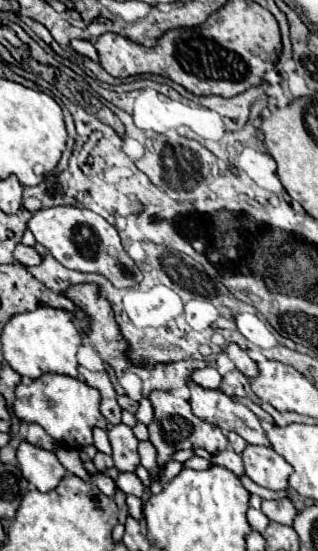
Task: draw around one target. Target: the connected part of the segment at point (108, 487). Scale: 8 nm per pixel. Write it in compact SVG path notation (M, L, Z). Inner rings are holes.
M97 474L97 476L93 478L93 482L95 482L95 484L99 484L101 492L105 492L107 496L115 496L117 486L115 486L115 482L113 482L109 476L105 476L105 474Z

